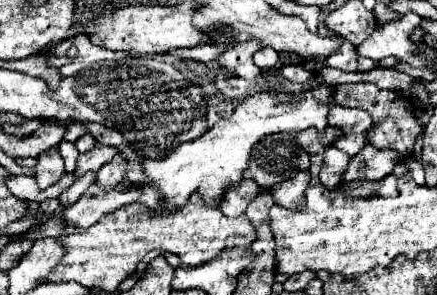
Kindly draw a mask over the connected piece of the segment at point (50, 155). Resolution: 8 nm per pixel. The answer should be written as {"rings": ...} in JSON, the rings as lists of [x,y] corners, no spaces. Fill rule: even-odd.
{"rings":[[[51,148],[43,154],[37,156],[37,164],[33,166],[33,176],[35,176],[35,182],[39,184],[41,190],[45,190],[47,186],[51,186],[53,182],[57,182],[63,174],[65,174],[65,168],[63,168],[63,158],[59,154],[59,150]]]}

